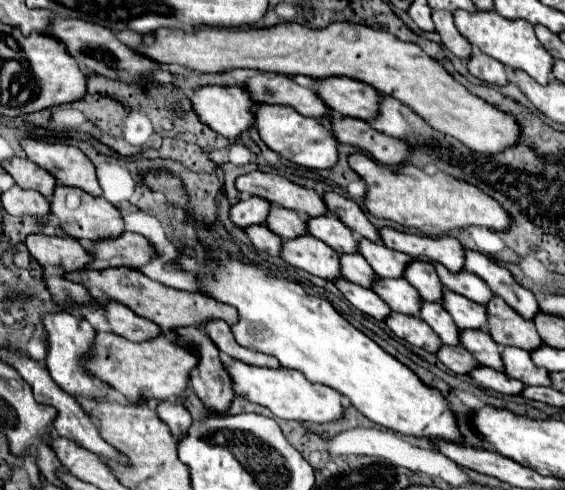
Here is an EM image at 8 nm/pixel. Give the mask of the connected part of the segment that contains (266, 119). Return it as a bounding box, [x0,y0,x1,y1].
[254,104,338,168]

